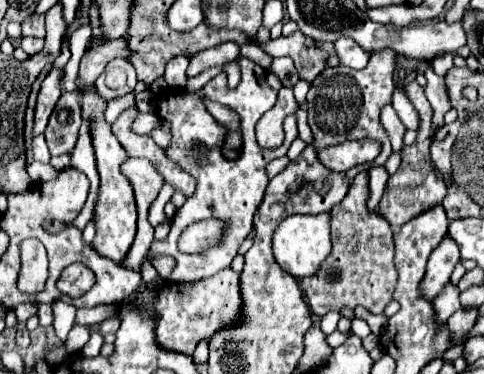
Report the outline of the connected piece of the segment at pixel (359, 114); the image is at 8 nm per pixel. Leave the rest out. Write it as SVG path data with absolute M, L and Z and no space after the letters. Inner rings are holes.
M380 50L370 56L370 62L362 70L348 66L326 68L310 86L308 92L308 124L314 132L316 146L334 146L346 140L374 138L382 142L382 154L376 158L376 166L384 166L392 154L390 138L380 122L380 110L392 102L394 94L394 66L398 54L392 50Z

